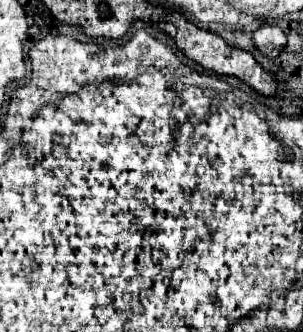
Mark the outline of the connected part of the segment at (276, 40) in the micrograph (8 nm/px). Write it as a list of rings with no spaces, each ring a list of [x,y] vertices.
[[[261,25],[257,31],[253,31],[253,43],[261,55],[277,57],[287,45],[287,39],[277,25]]]

